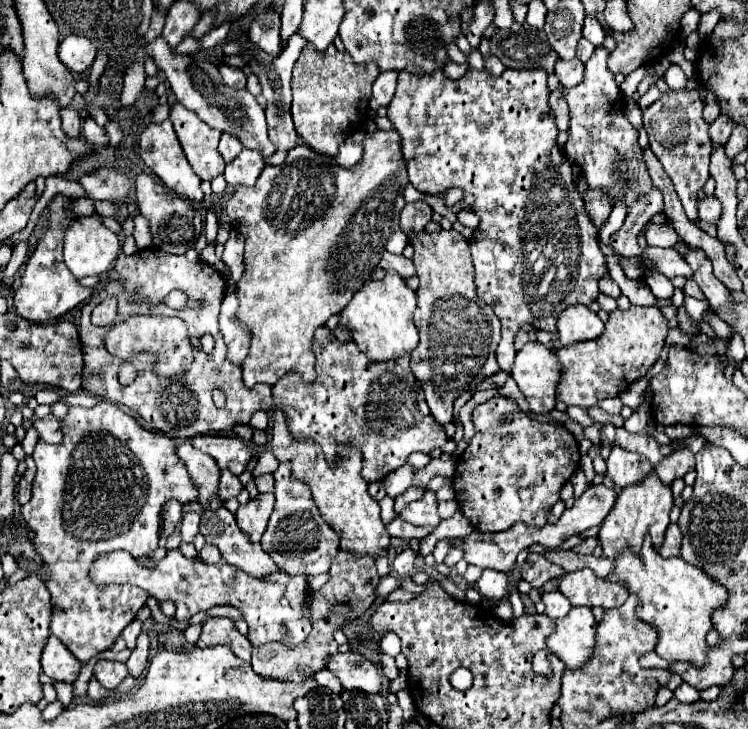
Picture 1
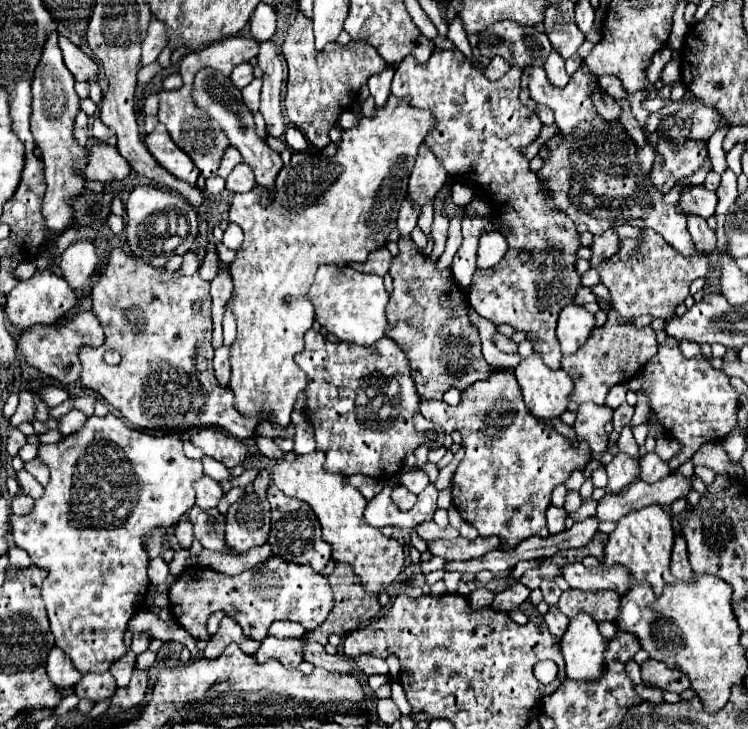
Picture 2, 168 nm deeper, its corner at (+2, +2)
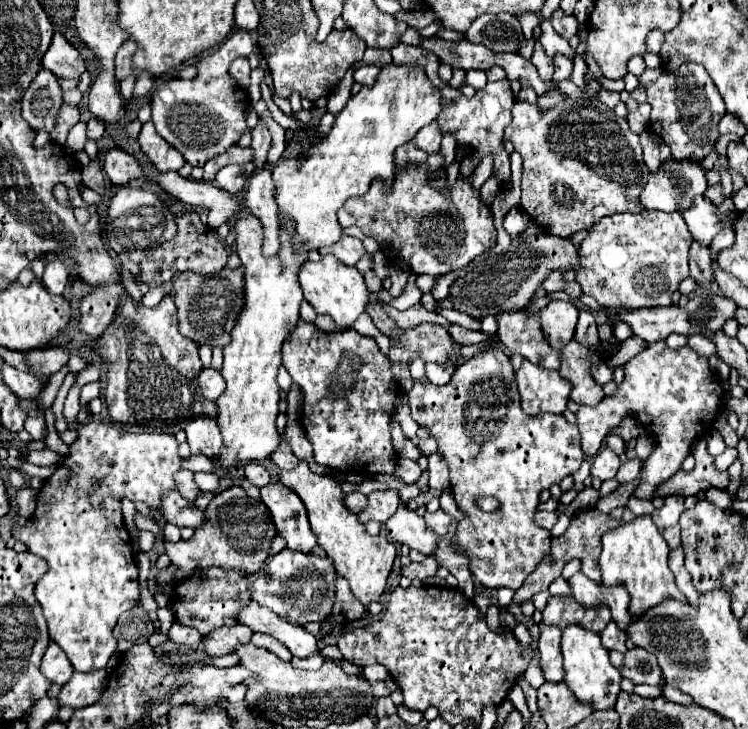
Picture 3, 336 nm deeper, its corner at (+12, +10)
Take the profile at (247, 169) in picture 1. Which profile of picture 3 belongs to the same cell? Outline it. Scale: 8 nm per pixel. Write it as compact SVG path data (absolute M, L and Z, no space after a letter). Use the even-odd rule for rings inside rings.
M228 164L224 166L218 176L216 176L216 186L230 192L230 194L236 194L238 190L244 188L244 184L248 182L248 176L254 172L254 166L252 164L244 164L244 166L238 166L238 164Z

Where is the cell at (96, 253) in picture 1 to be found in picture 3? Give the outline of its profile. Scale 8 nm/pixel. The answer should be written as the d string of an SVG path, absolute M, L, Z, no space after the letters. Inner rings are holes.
M54 260L46 266L46 272L42 276L44 286L52 292L52 294L62 294L64 286L68 282L68 266L62 260Z

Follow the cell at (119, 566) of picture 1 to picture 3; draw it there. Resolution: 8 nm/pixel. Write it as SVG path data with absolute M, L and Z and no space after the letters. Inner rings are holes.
M282 550L270 556L262 568L254 574L246 574L242 570L226 570L220 566L204 568L192 574L186 580L180 580L174 588L170 608L174 612L176 622L184 626L196 628L202 636L206 636L212 628L220 624L236 624L238 612L250 602L258 602L260 606L270 608L280 618L292 624L320 622L328 608L334 604L334 564L328 558L320 558L314 554L302 554L292 550ZM296 604L314 604L314 608L306 610Z

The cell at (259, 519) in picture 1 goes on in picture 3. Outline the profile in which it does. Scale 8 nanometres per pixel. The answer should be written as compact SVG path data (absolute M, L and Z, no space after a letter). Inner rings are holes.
M242 486L226 488L216 494L214 500L206 508L206 522L202 528L194 532L194 536L184 542L164 542L166 554L172 564L184 574L190 576L206 566L222 566L222 568L244 568L248 574L256 572L260 564L270 556L270 540L276 536L272 518L268 516L268 508L260 500L254 500L246 494ZM270 528L270 536L268 536Z

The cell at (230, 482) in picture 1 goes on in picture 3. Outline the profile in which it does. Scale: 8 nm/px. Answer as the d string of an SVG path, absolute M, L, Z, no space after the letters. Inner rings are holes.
M180 470L180 472L176 472L176 490L184 496L184 498L188 498L188 500L196 500L196 496L198 496L198 486L196 486L196 482L194 482L194 474L190 472L190 470Z

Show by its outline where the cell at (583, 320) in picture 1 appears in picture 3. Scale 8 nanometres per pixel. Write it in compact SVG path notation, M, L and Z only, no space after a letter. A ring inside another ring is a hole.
M552 300L546 308L540 310L540 324L554 350L560 350L574 338L576 320L578 320L578 308L570 302Z

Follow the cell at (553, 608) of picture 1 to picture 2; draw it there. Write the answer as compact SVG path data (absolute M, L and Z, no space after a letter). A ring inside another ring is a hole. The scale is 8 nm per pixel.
M552 606L550 610L548 610L548 614L544 616L544 620L546 620L546 624L548 624L548 628L550 628L550 634L556 638L556 640L560 640L560 636L564 636L564 632L566 632L566 624L570 622L556 606Z

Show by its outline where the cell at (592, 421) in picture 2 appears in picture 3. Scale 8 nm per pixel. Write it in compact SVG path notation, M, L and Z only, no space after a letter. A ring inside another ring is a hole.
M664 340L648 344L646 350L636 354L624 364L624 382L616 394L602 398L596 406L580 406L576 412L582 436L582 450L588 458L596 456L606 434L614 430L626 414L634 414L638 422L656 440L654 452L644 460L640 484L634 490L636 498L652 498L652 488L666 480L682 466L694 442L706 436L716 422L724 402L724 390L718 376L712 372L708 358L698 356L690 346L670 350Z

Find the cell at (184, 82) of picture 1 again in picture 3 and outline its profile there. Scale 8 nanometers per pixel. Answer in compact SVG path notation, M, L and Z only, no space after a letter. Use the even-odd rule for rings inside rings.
M256 168L246 188L246 208L264 224L264 256L276 254L276 202L272 200L270 168Z

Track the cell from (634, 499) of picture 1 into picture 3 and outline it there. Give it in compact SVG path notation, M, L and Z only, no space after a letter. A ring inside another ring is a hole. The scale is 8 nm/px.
M636 516L632 522L622 522L618 528L602 536L602 584L626 584L630 592L630 612L634 618L660 604L664 598L684 600L684 594L672 580L672 572L668 568L668 552L670 548L650 516Z

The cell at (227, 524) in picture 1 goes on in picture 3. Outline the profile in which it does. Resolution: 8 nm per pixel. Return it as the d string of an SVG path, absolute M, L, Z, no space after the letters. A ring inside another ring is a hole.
M166 492L164 494L164 504L160 506L166 522L172 522L180 528L200 528L204 524L206 514L190 500L180 496L180 492Z

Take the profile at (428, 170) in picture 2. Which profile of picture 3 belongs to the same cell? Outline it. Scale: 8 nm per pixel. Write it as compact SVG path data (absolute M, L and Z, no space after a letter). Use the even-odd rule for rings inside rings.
M428 124L424 126L414 138L412 138L412 144L418 146L420 150L424 150L426 154L436 154L440 150L440 128L436 128L436 124Z

